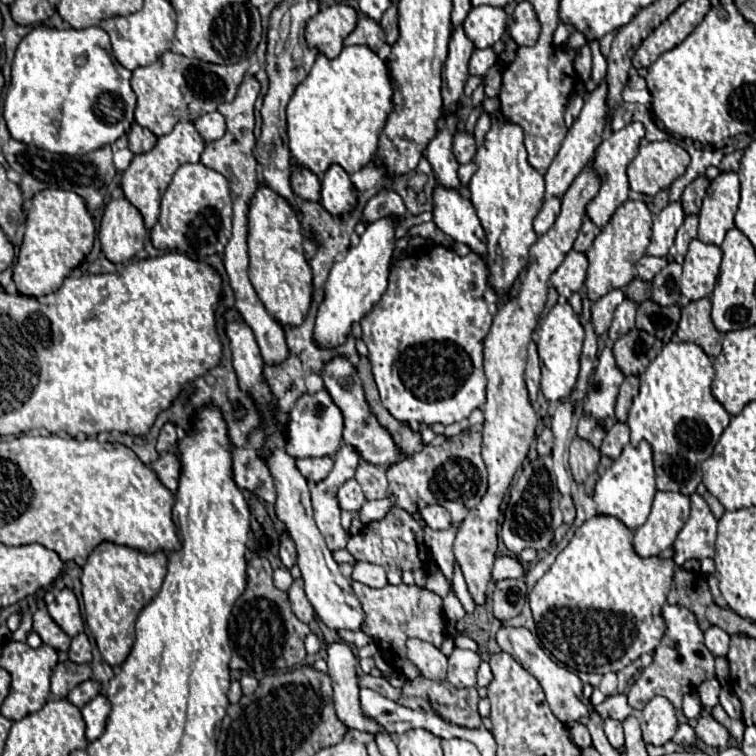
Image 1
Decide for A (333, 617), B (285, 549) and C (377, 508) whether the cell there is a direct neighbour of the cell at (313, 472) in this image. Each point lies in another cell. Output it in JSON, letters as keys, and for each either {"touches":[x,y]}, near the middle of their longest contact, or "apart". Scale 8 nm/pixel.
{"A":{"touches":[300,473]},"B":"apart","C":"apart"}

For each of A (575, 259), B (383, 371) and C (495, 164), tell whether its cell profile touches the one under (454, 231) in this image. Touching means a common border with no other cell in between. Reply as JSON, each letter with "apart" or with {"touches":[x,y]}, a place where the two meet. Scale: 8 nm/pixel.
{"A":"apart","B":{"touches":[477,253]},"C":{"touches":[480,223]}}

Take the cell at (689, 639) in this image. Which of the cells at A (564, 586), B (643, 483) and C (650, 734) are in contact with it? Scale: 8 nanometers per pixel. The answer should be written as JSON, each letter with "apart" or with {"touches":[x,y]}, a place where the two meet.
{"A":{"touches":[666,627]},"B":"apart","C":{"touches":[662,696]}}

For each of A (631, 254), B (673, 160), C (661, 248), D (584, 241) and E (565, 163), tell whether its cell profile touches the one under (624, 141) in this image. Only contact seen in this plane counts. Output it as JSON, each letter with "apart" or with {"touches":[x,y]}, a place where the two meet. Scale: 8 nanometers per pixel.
{"A":{"touches":[614,212]},"B":{"touches":[628,165]},"C":"apart","D":{"touches":[592,221]},"E":{"touches":[596,147]}}

